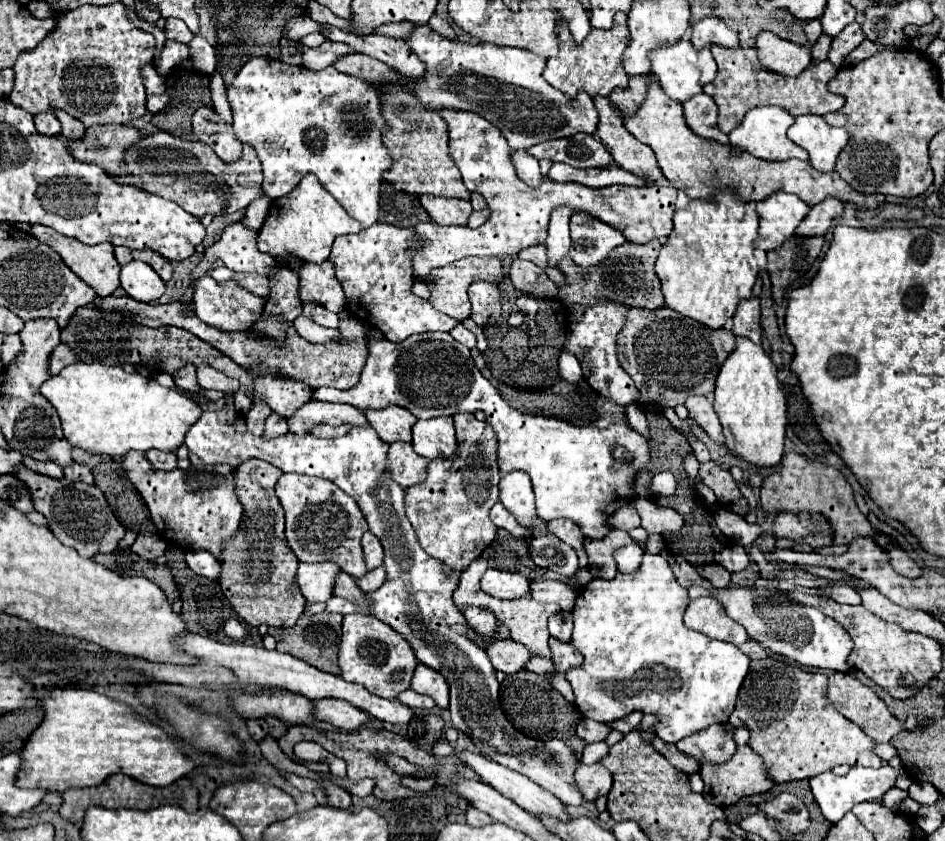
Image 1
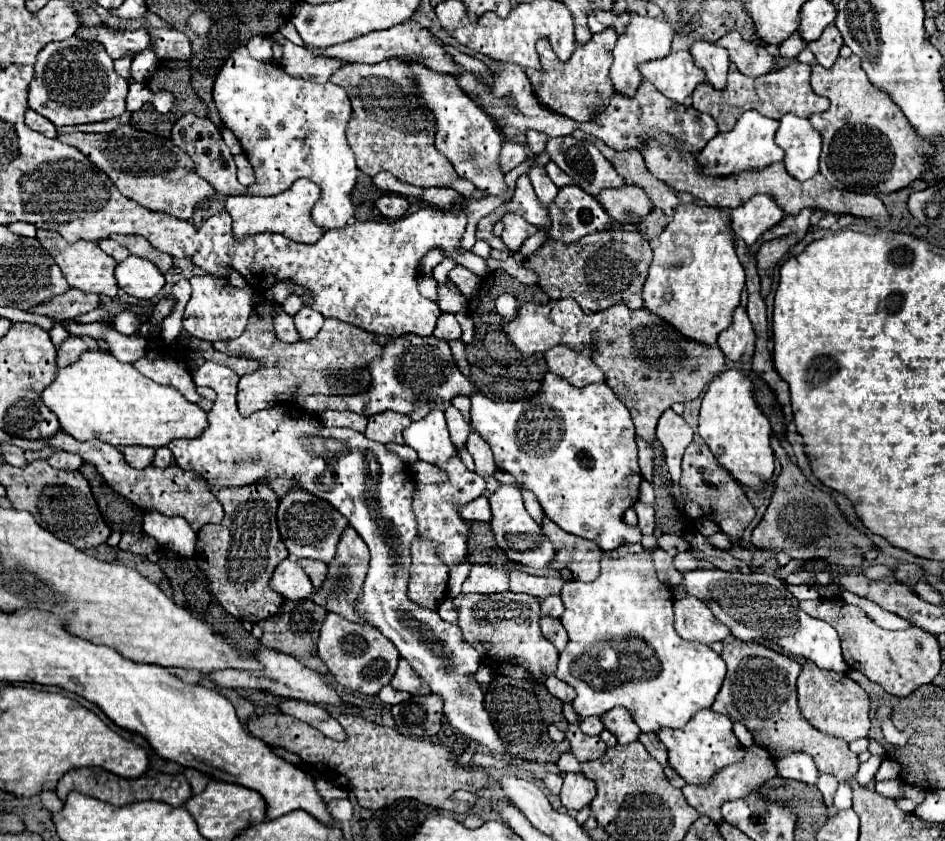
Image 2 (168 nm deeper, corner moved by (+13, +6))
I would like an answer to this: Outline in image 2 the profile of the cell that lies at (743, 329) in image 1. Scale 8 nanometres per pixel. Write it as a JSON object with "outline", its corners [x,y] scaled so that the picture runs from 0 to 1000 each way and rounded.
{"outline":[[[785,364],[777,371],[775,390],[766,392],[760,402],[760,414],[766,419],[766,426],[770,430],[792,430],[798,421],[798,407],[800,397],[796,392],[794,378]]]}

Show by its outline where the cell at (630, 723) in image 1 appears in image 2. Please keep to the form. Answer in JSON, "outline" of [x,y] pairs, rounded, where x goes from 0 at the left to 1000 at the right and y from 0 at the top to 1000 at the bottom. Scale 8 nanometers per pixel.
{"outline":[[[652,839],[648,844],[643,844],[643,849],[637,851],[637,859],[641,863],[641,868],[646,868],[656,885],[667,885],[671,880],[675,880],[677,866],[673,863],[673,859],[669,859],[669,851],[665,849],[665,844]]]}

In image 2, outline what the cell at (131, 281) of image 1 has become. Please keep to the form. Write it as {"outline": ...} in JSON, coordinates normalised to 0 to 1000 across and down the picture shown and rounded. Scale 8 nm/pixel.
{"outline":[[[138,304],[123,316],[123,333],[133,350],[150,357],[163,354],[176,338],[165,314],[146,304]]]}

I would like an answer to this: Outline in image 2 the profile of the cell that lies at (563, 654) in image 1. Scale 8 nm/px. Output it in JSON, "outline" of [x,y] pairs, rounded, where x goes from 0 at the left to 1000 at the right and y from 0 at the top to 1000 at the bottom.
{"outline":[[[574,732],[571,735],[571,744],[574,744],[574,754],[593,773],[597,773],[599,763],[601,763],[601,756],[599,756],[599,749],[595,744],[595,740],[590,735],[582,735],[582,732]]]}

